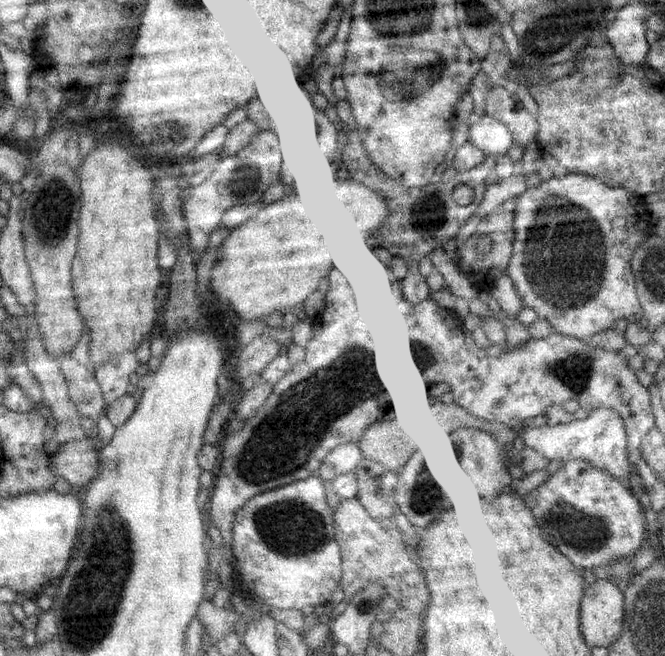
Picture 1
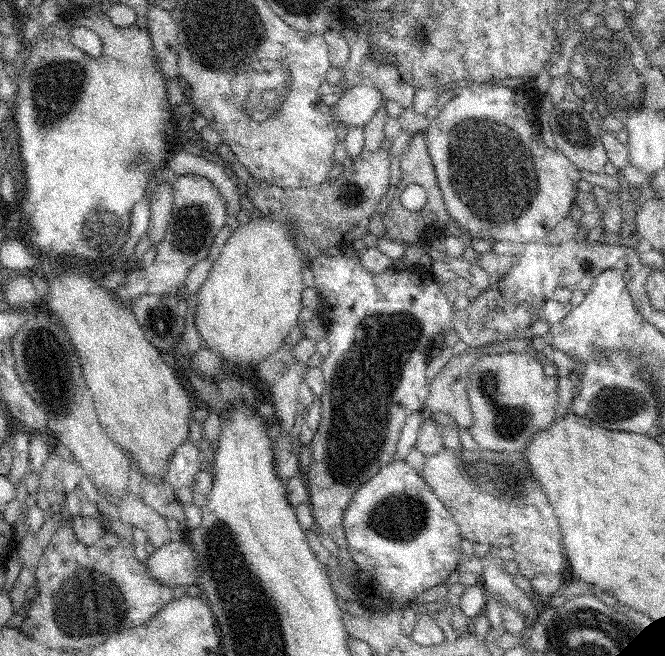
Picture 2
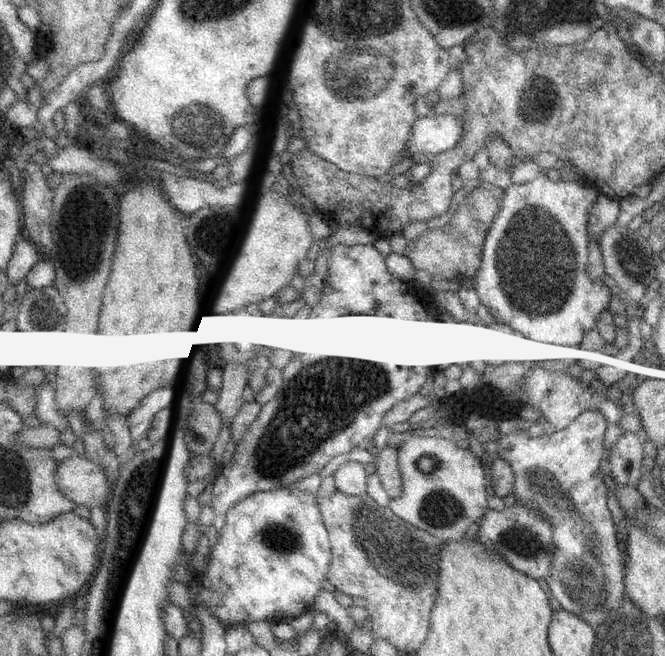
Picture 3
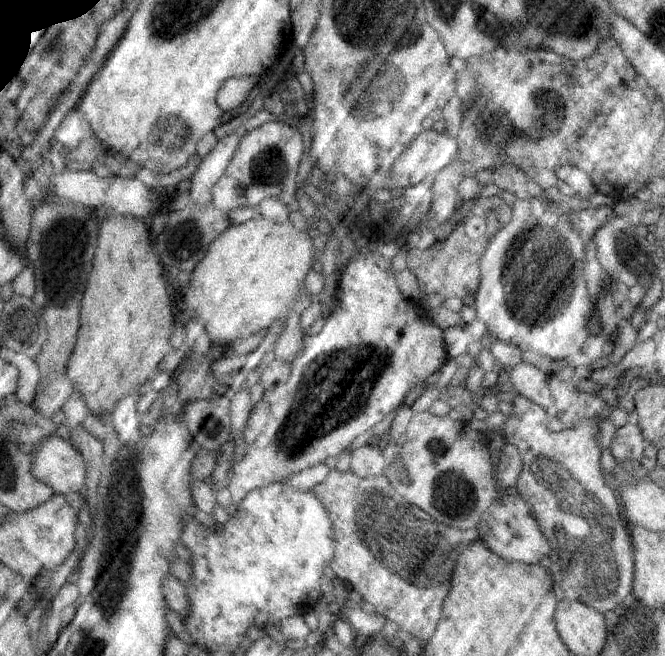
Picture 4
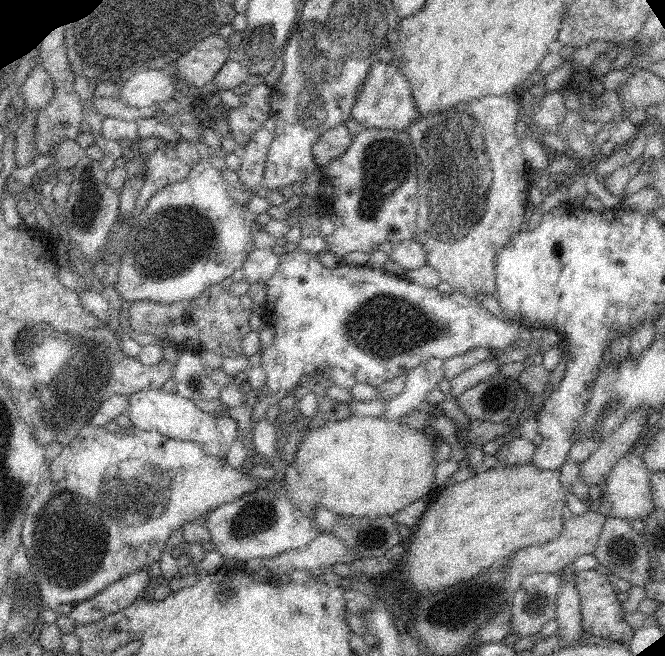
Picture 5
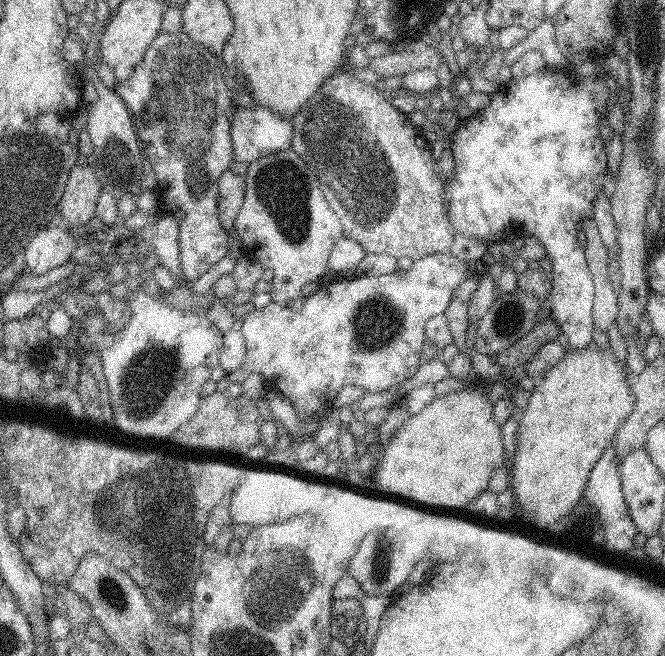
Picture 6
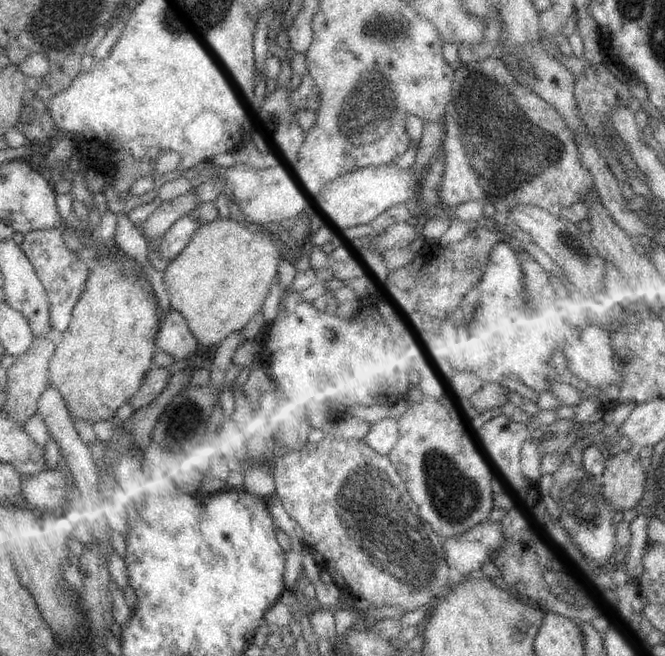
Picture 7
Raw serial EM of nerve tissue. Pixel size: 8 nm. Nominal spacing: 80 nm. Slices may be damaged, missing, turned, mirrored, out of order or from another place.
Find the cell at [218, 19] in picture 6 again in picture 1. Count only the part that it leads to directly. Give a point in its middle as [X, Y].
[602, 606]

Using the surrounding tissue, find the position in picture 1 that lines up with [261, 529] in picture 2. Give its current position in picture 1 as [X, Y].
[158, 478]

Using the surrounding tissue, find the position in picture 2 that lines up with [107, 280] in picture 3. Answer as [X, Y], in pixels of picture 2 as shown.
[97, 415]

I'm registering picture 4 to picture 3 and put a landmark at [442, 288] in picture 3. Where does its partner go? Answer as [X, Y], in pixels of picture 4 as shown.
[448, 307]

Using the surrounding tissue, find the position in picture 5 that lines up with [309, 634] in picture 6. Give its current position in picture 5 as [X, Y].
[139, 551]

